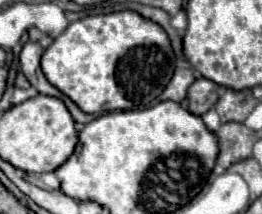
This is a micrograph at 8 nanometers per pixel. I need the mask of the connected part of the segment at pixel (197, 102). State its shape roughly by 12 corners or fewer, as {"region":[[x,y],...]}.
{"region":[[198,78],[188,90],[188,112],[202,116],[218,100],[218,86]]}

